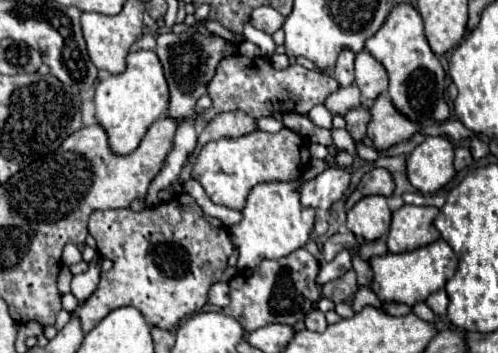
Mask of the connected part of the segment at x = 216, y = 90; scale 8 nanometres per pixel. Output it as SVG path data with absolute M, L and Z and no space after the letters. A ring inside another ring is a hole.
M230 55L218 63L216 73L208 83L208 97L212 99L212 107L202 111L202 121L210 123L210 119L214 119L218 113L236 109L252 115L254 119L270 117L274 113L298 113L306 117L314 105L324 103L324 99L338 87L340 85L334 77L322 71L306 69L300 63L294 63L288 69L278 71L266 59L262 59L262 65L258 65L256 59Z

